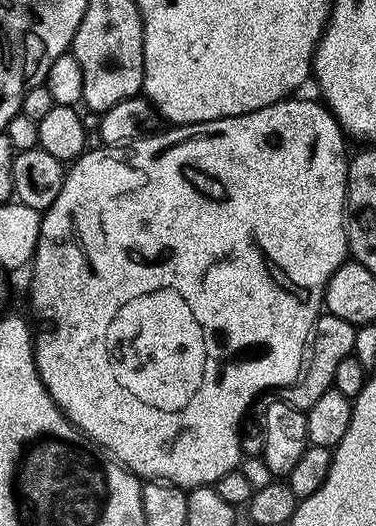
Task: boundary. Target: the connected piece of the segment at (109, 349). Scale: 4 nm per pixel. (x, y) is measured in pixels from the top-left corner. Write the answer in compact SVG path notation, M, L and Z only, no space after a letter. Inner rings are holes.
M285 99L276 101L273 105L262 107L258 111L243 113L237 117L223 117L217 121L198 121L195 123L180 123L175 127L165 128L146 137L139 137L130 145L113 145L111 147L89 148L83 155L71 162L64 178L62 191L58 191L58 199L48 209L43 210L40 220L40 237L37 240L36 254L30 262L32 269L32 309L36 312L34 320L34 348L36 350L36 370L40 372L42 383L48 394L56 400L56 406L67 415L74 424L91 437L101 449L115 457L125 469L136 474L137 478L150 481L167 481L169 485L179 485L187 491L200 485L215 486L222 475L237 468L242 461L240 453L240 420L248 409L248 404L259 395L263 389L283 390L300 379L306 364L306 346L309 344L312 329L316 326L317 317L321 316L324 303L326 283L338 271L341 264L349 260L348 240L344 230L344 204L348 190L349 150L344 150L346 134L336 122L336 117L327 105L316 101L296 101ZM80 245L84 248L84 257L88 261L76 261L80 257Z

